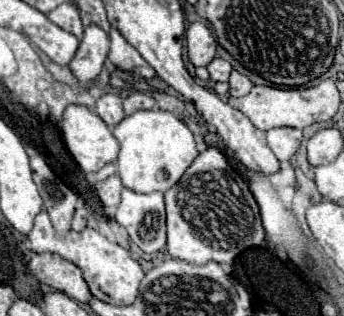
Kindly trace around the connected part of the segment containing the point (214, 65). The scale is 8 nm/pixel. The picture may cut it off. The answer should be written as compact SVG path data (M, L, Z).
M216 57L214 61L208 63L208 71L210 71L210 79L212 79L212 81L228 81L232 67L230 67L228 61Z

